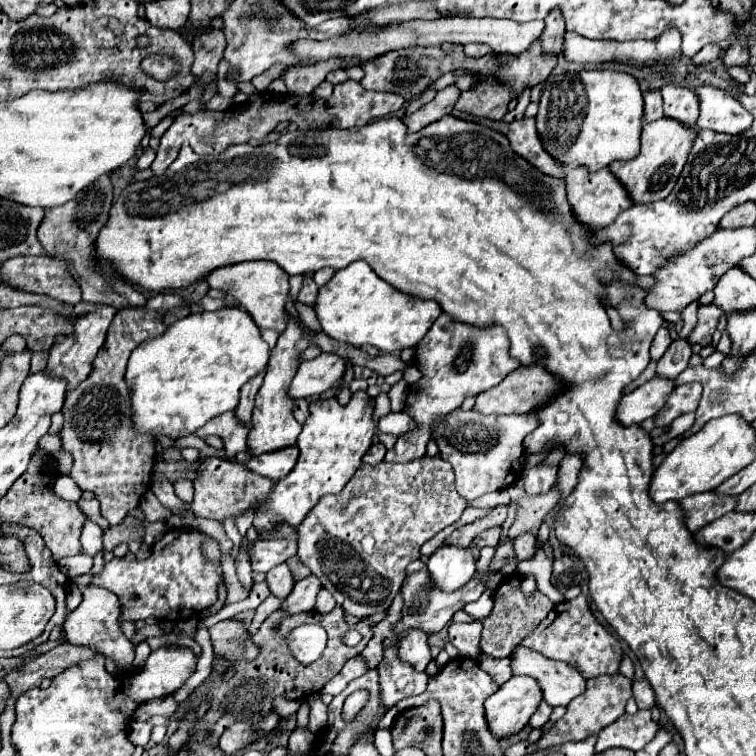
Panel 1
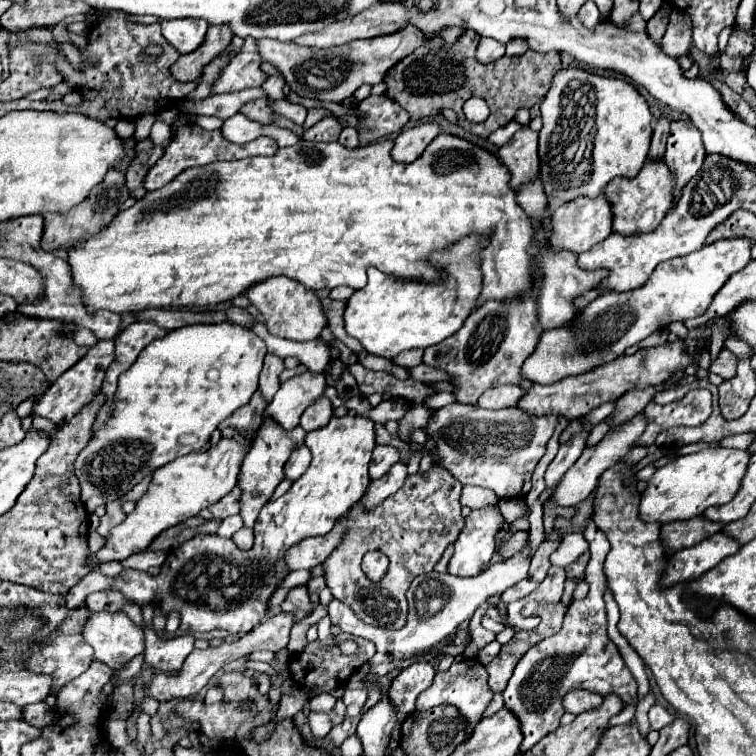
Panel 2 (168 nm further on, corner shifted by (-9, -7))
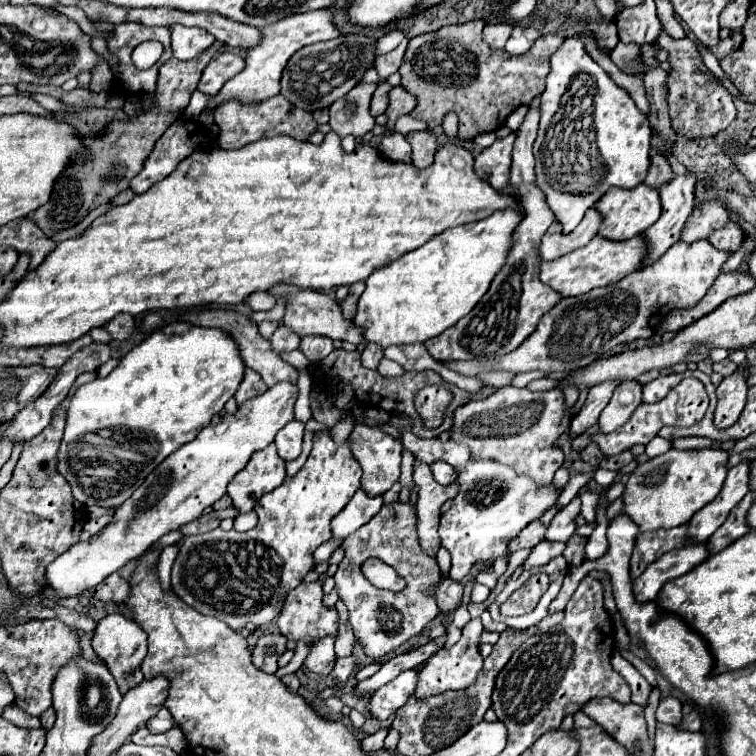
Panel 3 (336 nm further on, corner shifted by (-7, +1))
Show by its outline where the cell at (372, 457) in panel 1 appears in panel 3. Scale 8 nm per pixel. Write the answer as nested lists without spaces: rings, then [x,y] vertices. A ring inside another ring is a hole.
[[[356,425],[350,441],[352,451],[364,471],[364,491],[370,495],[386,493],[400,477],[402,443],[370,425]]]

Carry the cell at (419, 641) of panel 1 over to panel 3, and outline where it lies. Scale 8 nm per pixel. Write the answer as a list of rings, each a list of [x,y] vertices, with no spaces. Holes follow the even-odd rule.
[[[418,667],[400,673],[396,679],[392,679],[390,683],[382,685],[378,691],[372,693],[368,711],[372,713],[374,719],[380,721],[388,719],[414,695],[416,685],[418,685]]]

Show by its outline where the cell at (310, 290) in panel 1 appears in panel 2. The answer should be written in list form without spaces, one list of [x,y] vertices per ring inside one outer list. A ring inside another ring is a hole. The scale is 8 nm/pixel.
[[[322,299],[322,307],[324,307],[324,313],[328,317],[330,331],[336,335],[336,339],[340,339],[342,343],[346,343],[348,347],[352,347],[358,353],[358,351],[362,351],[362,345],[358,341],[354,341],[354,337],[348,337],[348,333],[344,331],[344,325],[342,325],[342,309],[344,309],[344,305],[346,303],[342,303],[342,301]]]

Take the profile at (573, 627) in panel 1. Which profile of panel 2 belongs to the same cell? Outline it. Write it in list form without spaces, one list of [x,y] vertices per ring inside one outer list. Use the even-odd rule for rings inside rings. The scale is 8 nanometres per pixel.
[[[588,519],[584,527],[584,537],[590,543],[590,563],[586,567],[586,581],[590,585],[590,593],[582,601],[572,601],[566,617],[564,627],[554,637],[548,637],[528,649],[528,653],[518,661],[514,675],[508,681],[504,691],[504,707],[514,713],[522,725],[524,741],[520,745],[520,753],[526,753],[534,747],[542,737],[554,731],[560,725],[560,718],[564,715],[562,699],[568,691],[586,689],[590,693],[598,693],[602,697],[614,693],[622,699],[624,705],[632,705],[638,699],[638,685],[632,673],[628,671],[618,647],[606,635],[606,611],[604,611],[604,591],[606,591],[606,577],[602,571],[604,559],[610,551],[610,543],[606,535]],[[544,659],[552,661],[552,673],[544,673],[540,663]]]

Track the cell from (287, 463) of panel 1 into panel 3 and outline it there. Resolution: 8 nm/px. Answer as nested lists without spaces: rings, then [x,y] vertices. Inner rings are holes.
[[[290,421],[288,425],[284,425],[278,431],[274,443],[278,447],[278,455],[284,461],[294,461],[300,455],[302,435],[304,435],[304,423],[300,423],[300,421]]]

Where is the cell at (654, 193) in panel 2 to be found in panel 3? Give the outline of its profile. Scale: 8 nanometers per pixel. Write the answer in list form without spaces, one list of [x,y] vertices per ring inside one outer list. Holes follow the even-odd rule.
[[[640,183],[634,189],[612,187],[604,193],[604,197],[600,197],[600,201],[596,203],[596,209],[604,215],[598,235],[614,241],[624,241],[644,233],[660,217],[660,193],[654,187],[648,187],[646,183]]]

